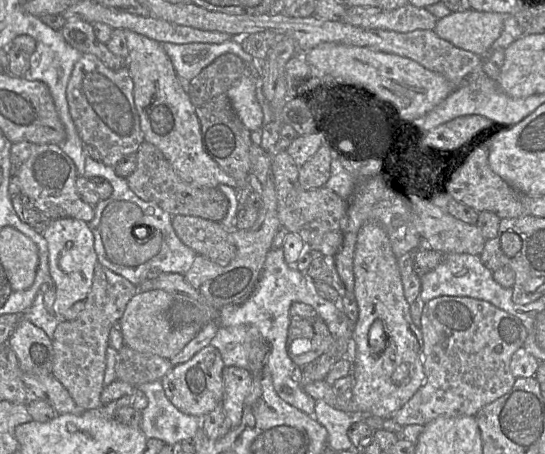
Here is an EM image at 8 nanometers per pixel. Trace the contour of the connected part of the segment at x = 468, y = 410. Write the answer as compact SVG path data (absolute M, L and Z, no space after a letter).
M439 296L425 303L420 331L423 339L425 381L411 399L391 417L400 426L410 424L425 426L440 416L475 416L481 408L512 389L517 378L511 372L511 360L514 353L523 348L528 336L526 327L518 317L484 300Z

